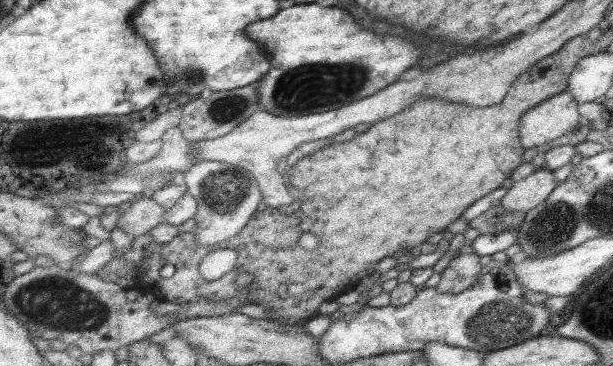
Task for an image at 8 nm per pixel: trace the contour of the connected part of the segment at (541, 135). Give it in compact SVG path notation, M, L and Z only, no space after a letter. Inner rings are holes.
M564 90L525 110L517 120L522 148L546 145L568 133L578 122L577 102Z

